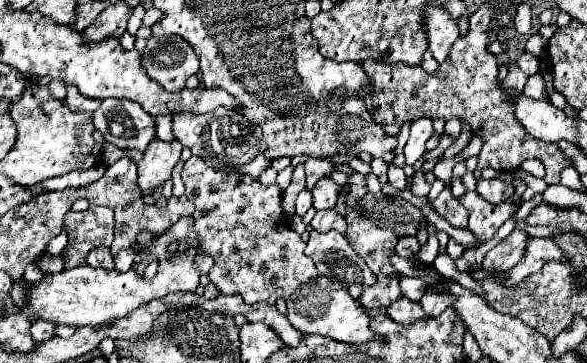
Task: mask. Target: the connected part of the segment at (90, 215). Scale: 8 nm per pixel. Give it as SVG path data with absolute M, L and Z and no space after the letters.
M89 205L89 209L81 213L69 211L65 215L65 231L69 235L69 243L63 251L65 269L85 265L91 249L109 247L113 241L113 225L113 213L107 207Z

